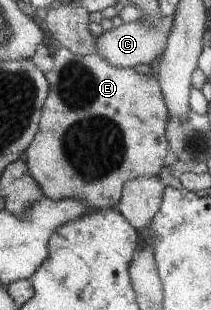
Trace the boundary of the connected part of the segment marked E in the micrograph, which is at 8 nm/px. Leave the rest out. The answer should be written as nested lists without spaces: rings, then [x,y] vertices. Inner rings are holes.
[[[66,47],[56,48],[53,56],[53,69],[45,73],[49,84],[49,91],[44,101],[41,119],[39,120],[39,129],[34,135],[32,142],[25,150],[27,152],[26,164],[30,176],[39,184],[43,196],[50,200],[59,201],[62,199],[78,199],[84,201],[90,209],[114,208],[119,203],[123,186],[131,180],[138,177],[153,177],[160,174],[162,168],[166,166],[169,158],[169,144],[167,141],[167,120],[168,112],[159,82],[155,74],[138,74],[134,67],[120,68],[110,64],[104,57],[92,53],[89,55],[75,55]]]

